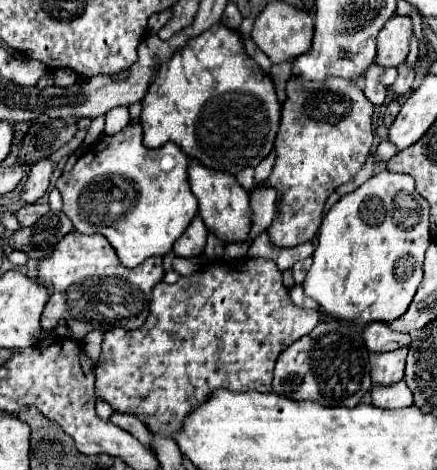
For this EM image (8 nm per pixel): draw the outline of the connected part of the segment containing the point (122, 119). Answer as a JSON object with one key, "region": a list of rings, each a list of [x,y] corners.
{"region":[[[113,108],[111,112],[107,112],[107,124],[105,124],[105,134],[113,136],[117,132],[121,132],[129,122],[129,108]]]}

